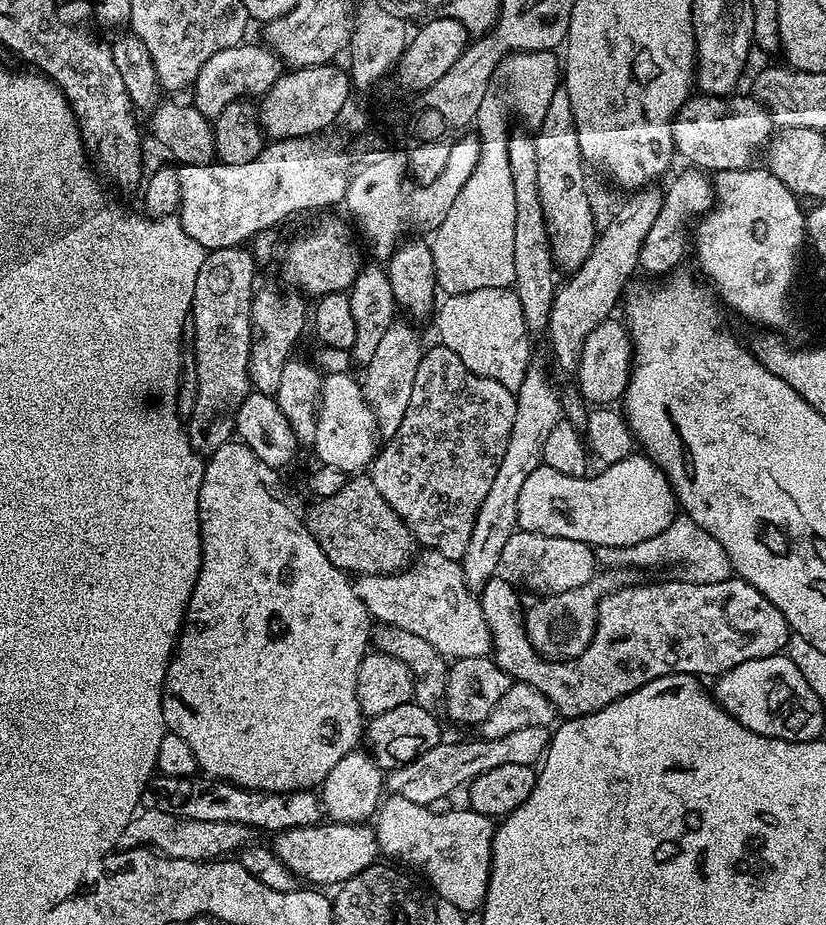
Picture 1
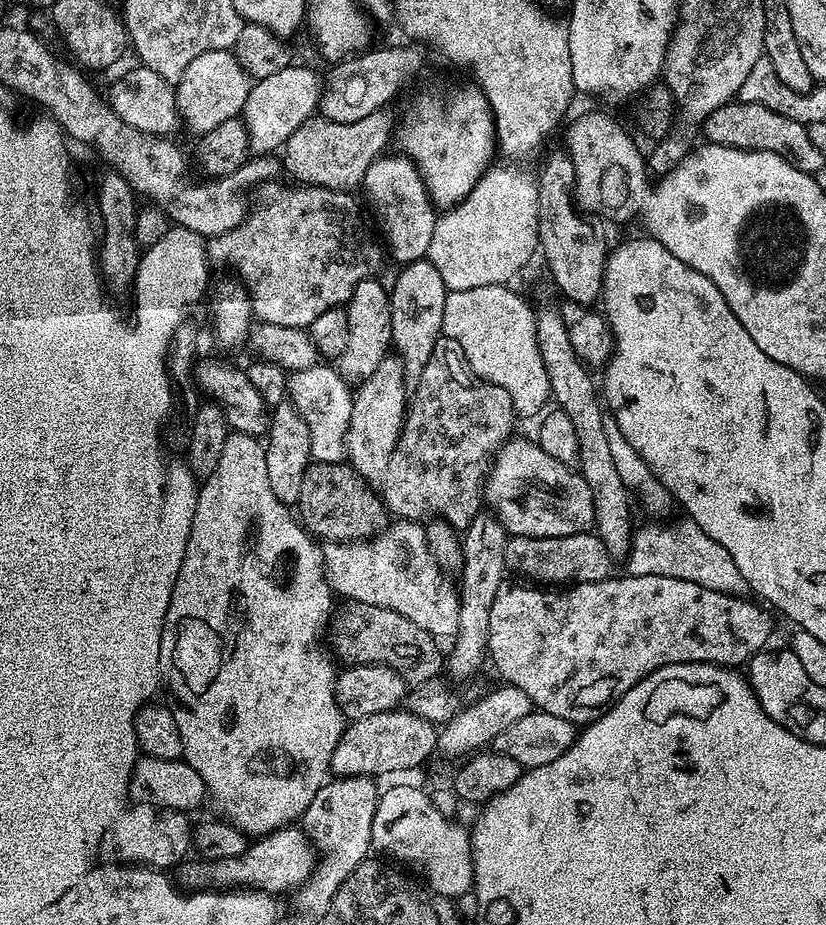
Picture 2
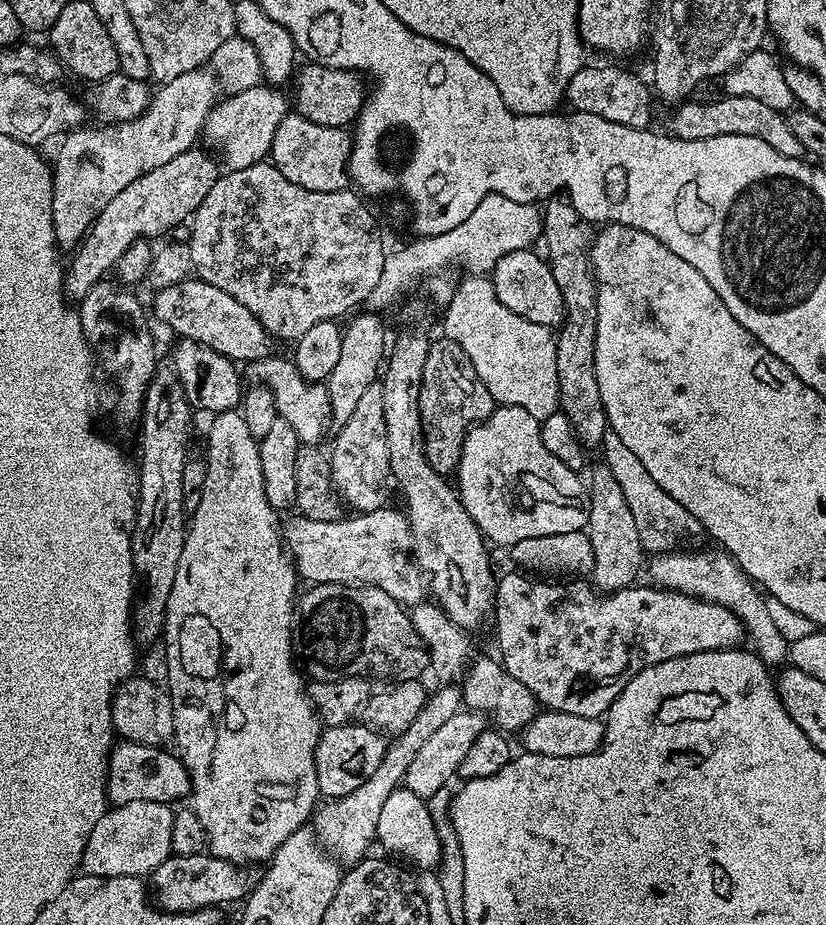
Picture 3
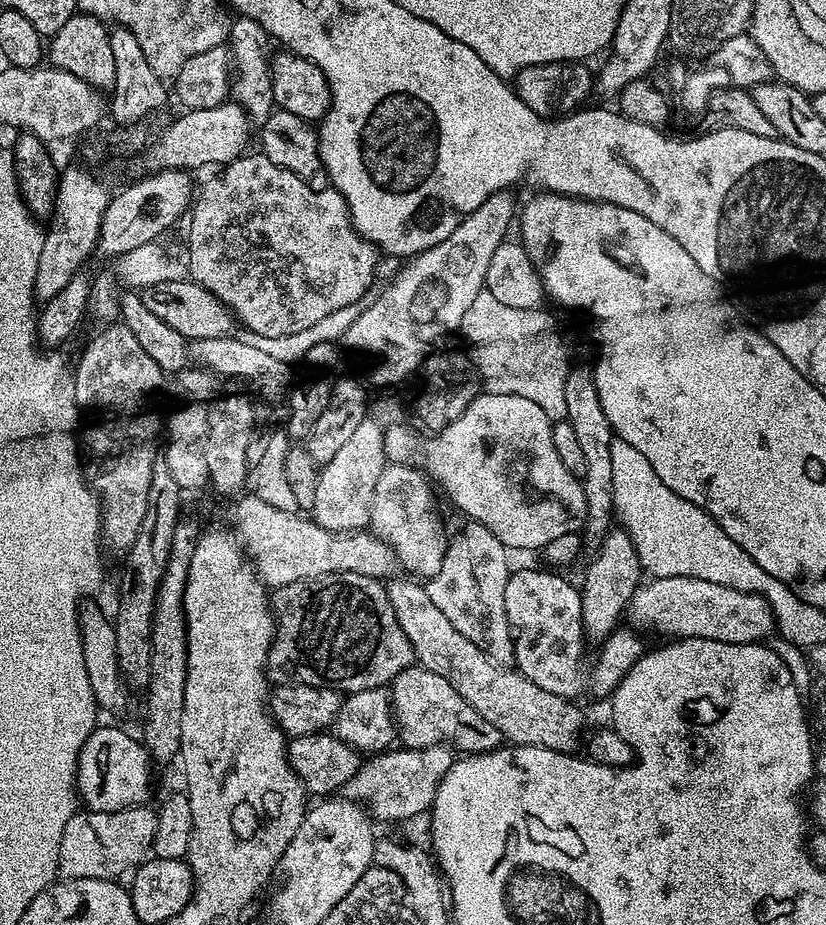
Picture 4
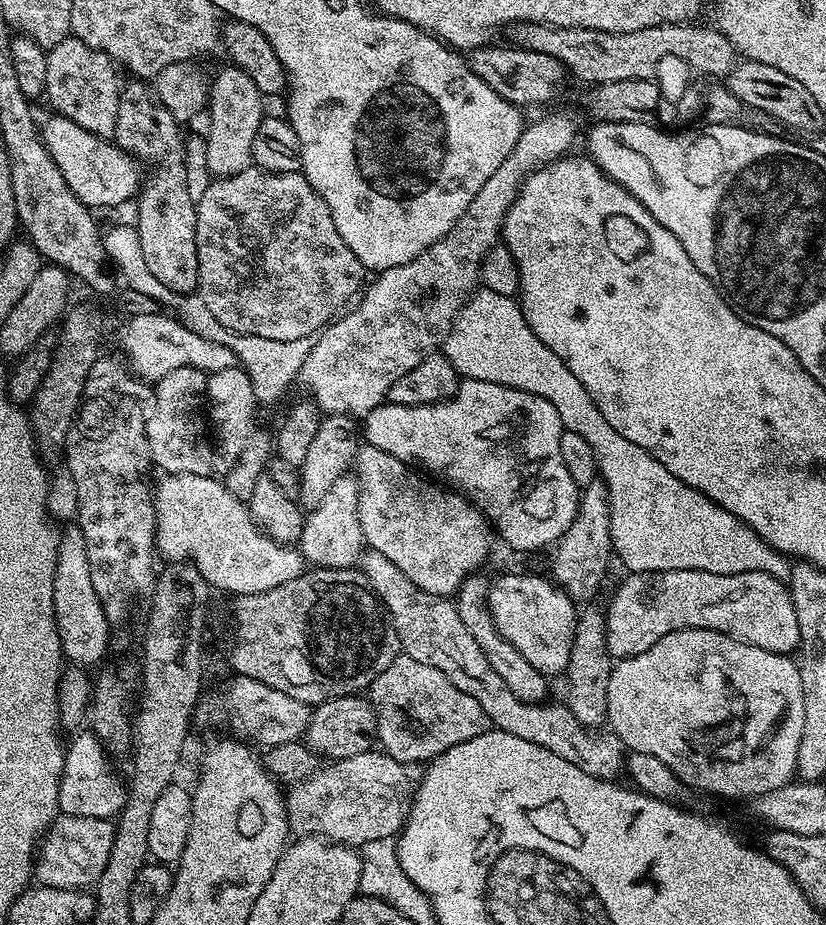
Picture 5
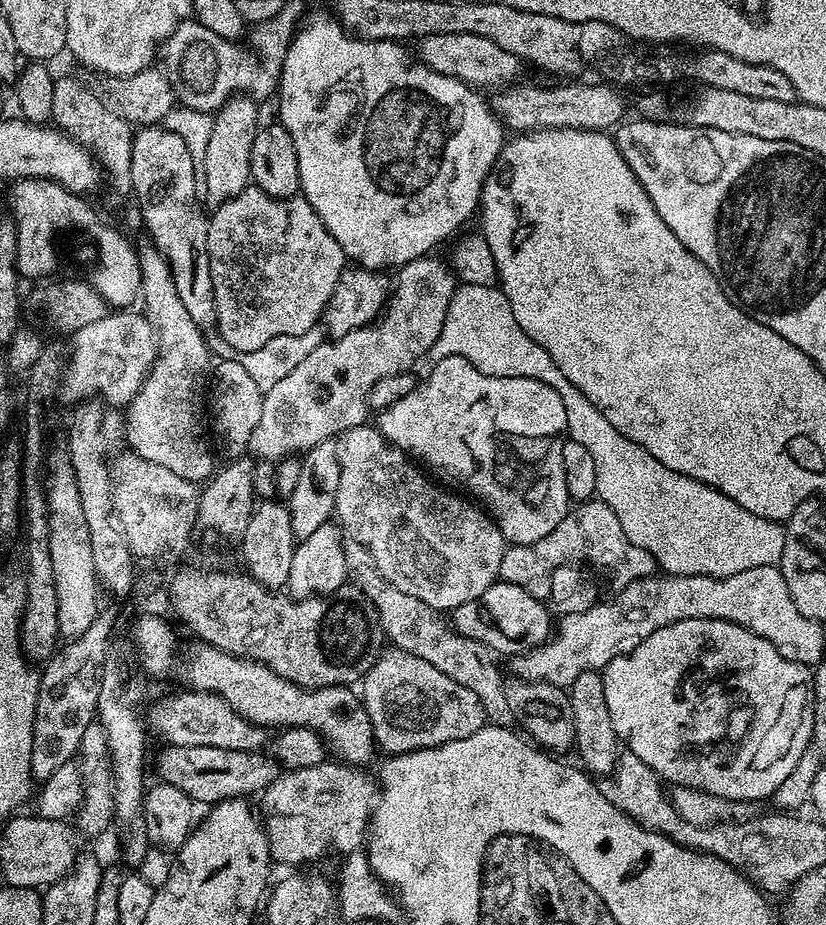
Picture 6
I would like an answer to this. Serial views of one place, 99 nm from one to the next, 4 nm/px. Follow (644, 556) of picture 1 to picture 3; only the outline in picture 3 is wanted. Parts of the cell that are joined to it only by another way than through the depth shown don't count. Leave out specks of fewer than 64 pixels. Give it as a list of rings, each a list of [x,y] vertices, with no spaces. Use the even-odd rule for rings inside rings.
[[[679,548],[651,555],[646,564],[646,572],[653,579],[651,581],[659,587],[725,606],[743,625],[747,649],[755,653],[768,667],[781,667],[787,661],[790,642],[776,629],[774,618],[766,607],[767,597],[761,589],[745,575],[728,553],[717,549],[688,550],[690,549]]]

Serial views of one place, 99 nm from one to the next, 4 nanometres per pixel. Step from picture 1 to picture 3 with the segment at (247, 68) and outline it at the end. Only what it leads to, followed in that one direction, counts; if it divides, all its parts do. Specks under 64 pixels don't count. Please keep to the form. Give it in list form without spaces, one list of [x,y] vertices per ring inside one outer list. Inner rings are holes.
[[[208,70],[187,72],[181,74],[179,78],[160,84],[157,89],[148,101],[148,108],[138,118],[126,120],[121,124],[96,126],[100,128],[81,126],[69,131],[59,141],[60,149],[56,152],[56,164],[54,160],[52,168],[52,221],[56,242],[61,249],[75,249],[92,229],[98,214],[102,214],[102,210],[110,206],[110,198],[126,190],[126,186],[134,182],[134,178],[162,166],[162,162],[170,162],[170,158],[178,158],[178,154],[193,147],[201,139],[208,113],[218,103],[218,95],[216,96],[218,85],[215,75]]]

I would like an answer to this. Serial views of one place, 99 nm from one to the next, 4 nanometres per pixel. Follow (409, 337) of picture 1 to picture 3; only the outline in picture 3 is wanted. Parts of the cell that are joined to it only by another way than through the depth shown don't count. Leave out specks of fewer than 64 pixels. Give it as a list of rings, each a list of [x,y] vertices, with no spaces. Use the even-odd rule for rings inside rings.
[[[379,382],[371,384],[364,393],[354,414],[345,424],[339,425],[336,441],[330,451],[332,483],[340,499],[349,509],[357,513],[373,512],[385,507],[390,485],[390,453],[386,447],[386,417],[382,410],[382,386]]]

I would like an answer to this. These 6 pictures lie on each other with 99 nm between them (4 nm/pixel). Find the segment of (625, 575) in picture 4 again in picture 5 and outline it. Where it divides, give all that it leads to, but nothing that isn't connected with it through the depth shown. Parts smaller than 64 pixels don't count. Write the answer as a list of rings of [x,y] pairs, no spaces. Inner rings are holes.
[[[588,606],[584,613],[577,615],[572,629],[572,645],[570,646],[570,662],[566,669],[568,689],[563,699],[568,705],[570,714],[582,722],[582,726],[596,730],[600,723],[608,720],[608,695],[610,694],[610,674],[614,658],[608,653],[606,642],[606,618],[601,609]]]

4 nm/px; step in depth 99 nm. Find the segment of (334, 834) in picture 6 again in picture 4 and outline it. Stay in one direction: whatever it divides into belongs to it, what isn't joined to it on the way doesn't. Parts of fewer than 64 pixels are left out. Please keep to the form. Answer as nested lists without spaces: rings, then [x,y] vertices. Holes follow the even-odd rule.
[[[435,744],[422,749],[400,746],[365,759],[354,778],[350,778],[350,782],[344,785],[342,792],[353,802],[368,800],[367,811],[377,821],[407,822],[415,815],[431,809],[438,786],[450,770],[453,759],[453,749],[447,744]]]

